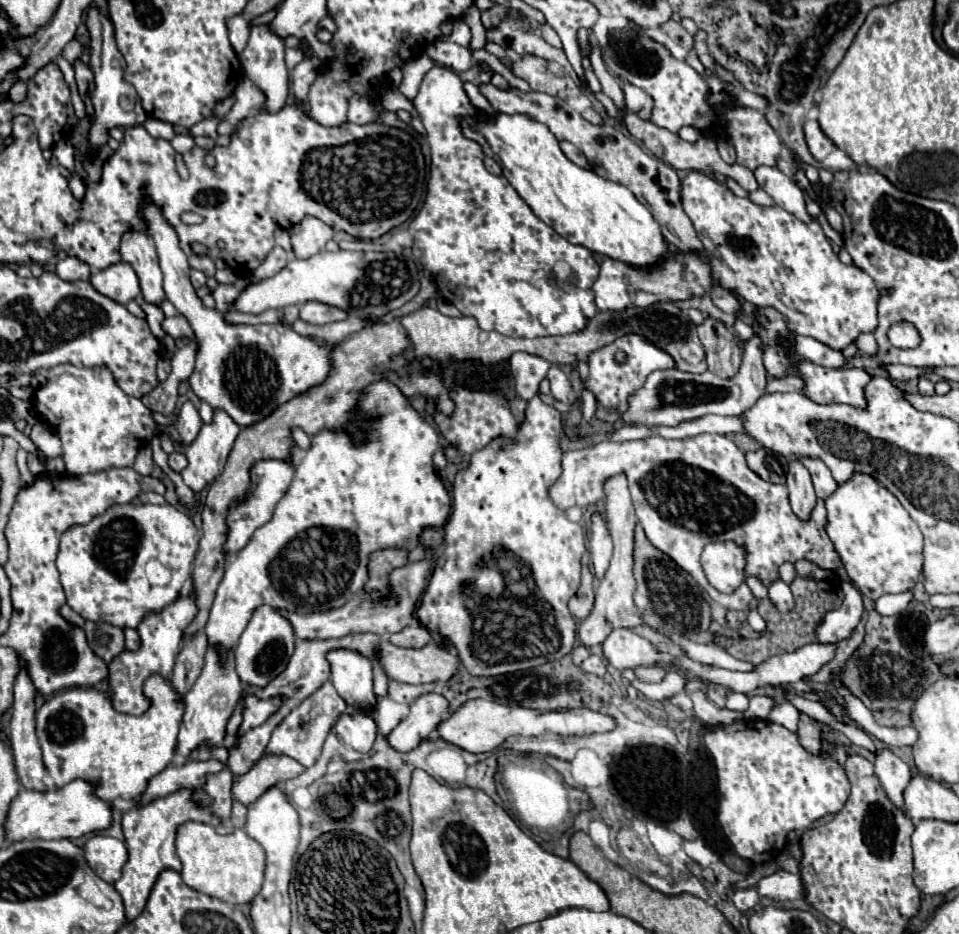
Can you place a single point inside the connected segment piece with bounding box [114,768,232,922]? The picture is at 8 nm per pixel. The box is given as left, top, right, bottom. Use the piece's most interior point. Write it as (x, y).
(150, 831)

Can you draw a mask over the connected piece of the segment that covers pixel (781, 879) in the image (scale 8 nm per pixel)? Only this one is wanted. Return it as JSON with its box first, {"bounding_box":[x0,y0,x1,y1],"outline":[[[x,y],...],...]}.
{"bounding_box":[756,870,804,902],"outline":[[[778,870],[776,874],[762,878],[756,888],[758,888],[760,896],[766,896],[776,902],[796,900],[796,898],[804,896],[804,886],[802,886],[800,876],[784,872],[784,870]]]}

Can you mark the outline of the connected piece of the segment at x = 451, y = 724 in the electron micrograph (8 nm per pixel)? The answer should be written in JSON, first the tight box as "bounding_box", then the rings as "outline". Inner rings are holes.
{"bounding_box":[440,700,616,752],"outline":[[[468,700],[456,712],[450,714],[440,726],[440,738],[450,744],[456,744],[468,752],[490,752],[498,748],[508,736],[540,736],[544,732],[554,732],[560,736],[576,736],[576,734],[594,734],[594,732],[608,732],[614,730],[616,720],[608,714],[590,710],[590,708],[574,708],[574,710],[560,710],[560,712],[532,712],[520,706],[506,706],[488,700]]]}

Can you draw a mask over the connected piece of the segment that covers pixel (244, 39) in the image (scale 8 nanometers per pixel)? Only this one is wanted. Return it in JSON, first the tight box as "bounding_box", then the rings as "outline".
{"bounding_box":[228,16,250,54],"outline":[[[232,16],[228,20],[228,30],[230,30],[230,44],[236,50],[236,54],[240,54],[248,44],[250,24],[242,16]]]}

